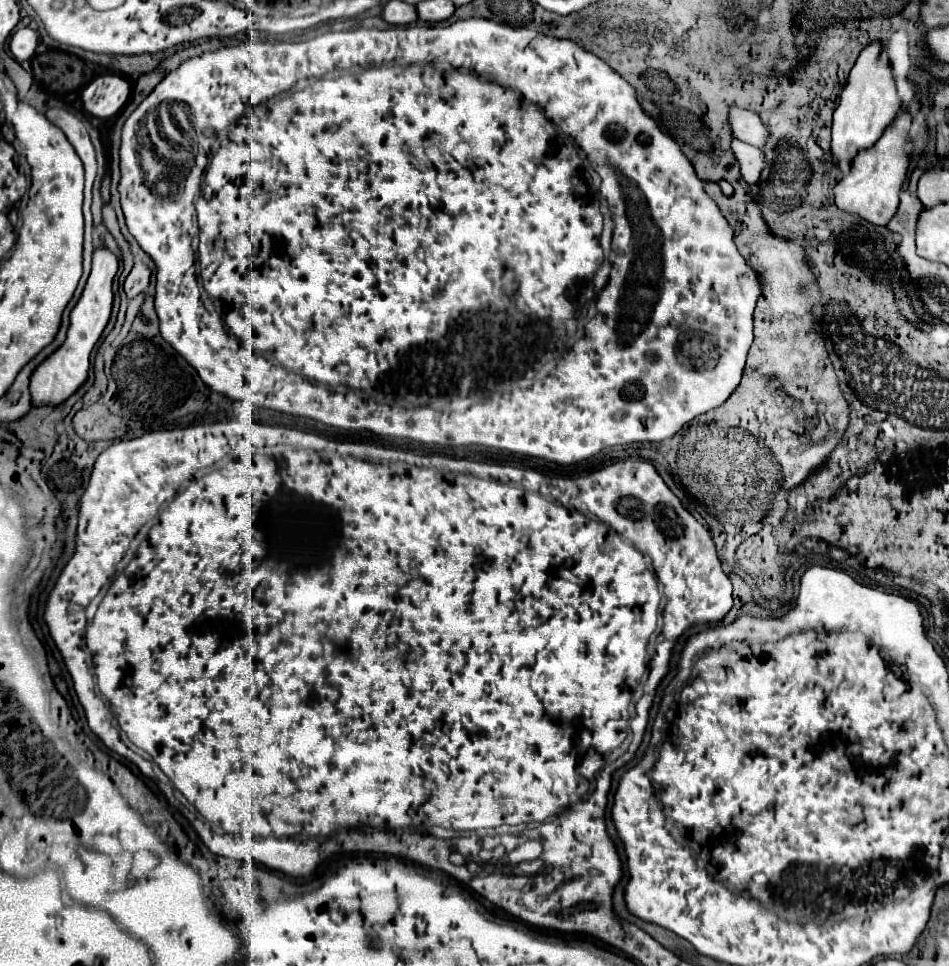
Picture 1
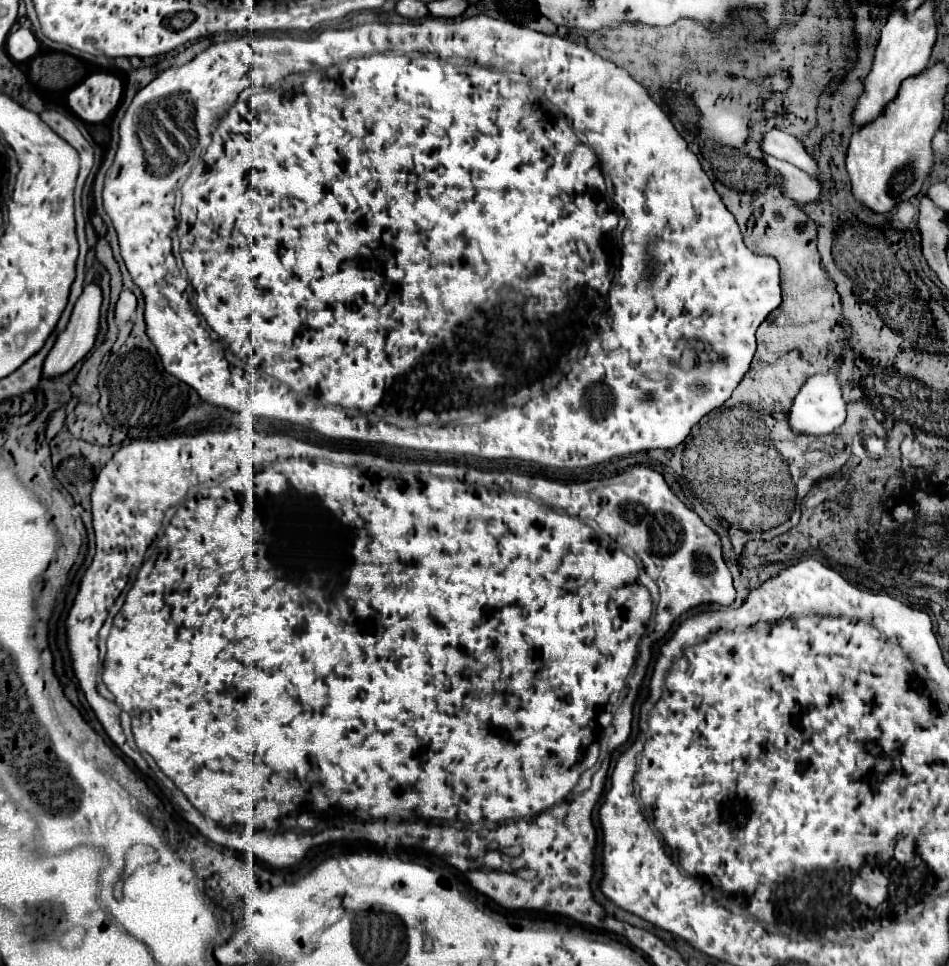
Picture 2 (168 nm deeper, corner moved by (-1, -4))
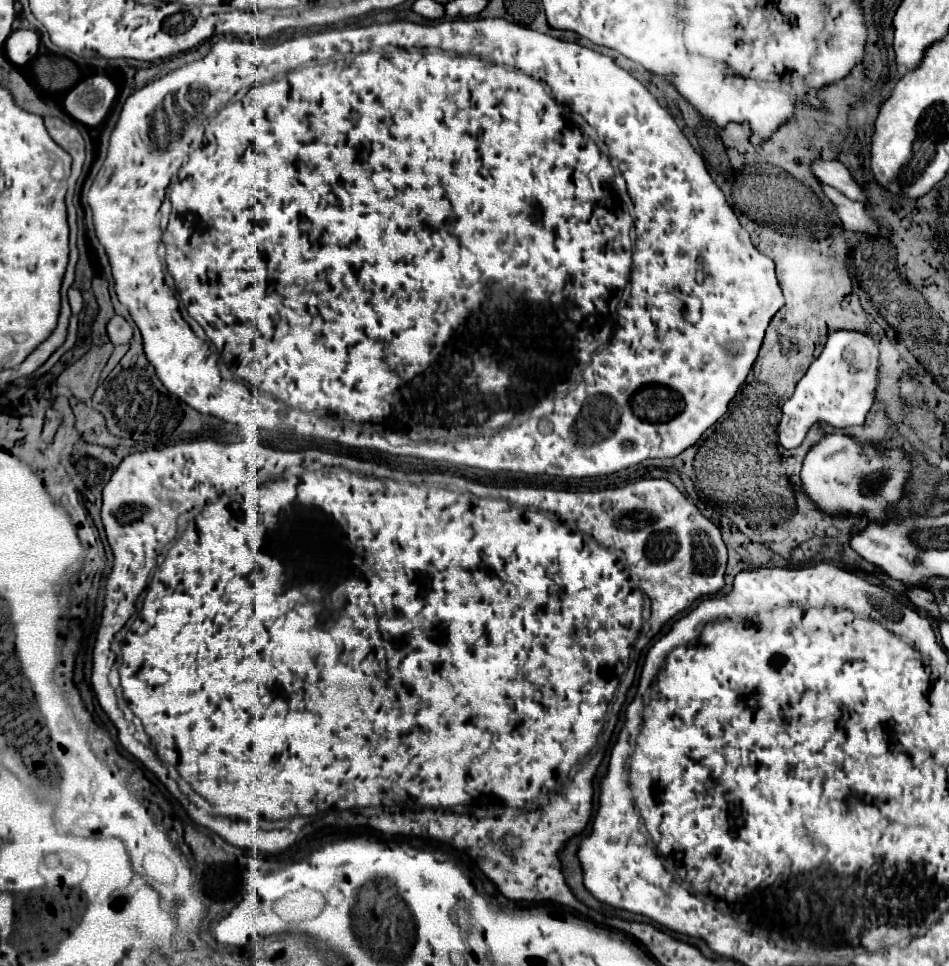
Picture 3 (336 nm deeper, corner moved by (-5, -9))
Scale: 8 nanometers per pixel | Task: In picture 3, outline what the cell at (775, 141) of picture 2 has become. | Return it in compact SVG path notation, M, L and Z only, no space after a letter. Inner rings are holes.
M812 160L810 164L810 172L822 182L828 184L836 190L840 190L844 196L852 198L852 200L866 200L866 192L854 182L854 178L850 176L848 168L844 164L840 164L838 160Z

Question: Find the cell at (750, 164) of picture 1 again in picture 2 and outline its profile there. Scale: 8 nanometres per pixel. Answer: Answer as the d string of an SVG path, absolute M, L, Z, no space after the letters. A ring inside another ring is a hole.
M766 155L764 161L774 173L778 173L784 179L782 189L788 197L792 197L798 203L820 203L822 201L824 187L816 179L812 179L808 173L800 171L798 167L790 165L790 163L774 159L770 155Z

